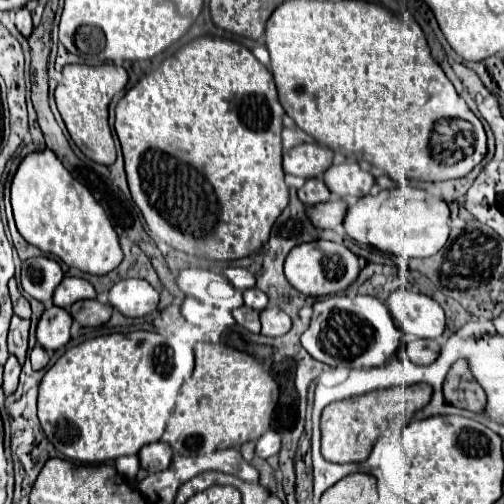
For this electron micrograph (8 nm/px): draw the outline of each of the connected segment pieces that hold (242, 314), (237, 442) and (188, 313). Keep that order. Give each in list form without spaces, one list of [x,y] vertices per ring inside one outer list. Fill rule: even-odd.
[[[243,305],[243,307],[239,307],[239,309],[233,311],[233,317],[235,317],[235,321],[237,321],[241,327],[249,329],[251,333],[259,333],[259,331],[261,331],[259,313],[257,313],[255,309],[249,309],[247,305]]]
[[[197,343],[191,385],[191,389],[181,391],[161,437],[175,453],[241,447],[247,441],[259,439],[269,429],[279,397],[279,385],[263,371],[255,357],[227,345]]]
[[[193,297],[183,299],[181,315],[183,315],[189,323],[193,323],[193,325],[203,325],[203,323],[201,323],[201,315],[199,315],[199,301],[195,301]]]

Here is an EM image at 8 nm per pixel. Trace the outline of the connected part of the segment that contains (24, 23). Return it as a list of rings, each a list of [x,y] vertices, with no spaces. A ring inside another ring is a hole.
[[[25,7],[15,13],[15,25],[17,25],[17,31],[19,31],[23,37],[29,37],[29,35],[31,35],[31,31],[33,31],[31,13],[29,13]]]

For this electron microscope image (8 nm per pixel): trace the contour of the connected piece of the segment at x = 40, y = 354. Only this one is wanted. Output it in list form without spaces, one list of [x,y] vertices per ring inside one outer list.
[[[37,345],[37,347],[31,351],[29,359],[31,359],[33,371],[41,371],[41,369],[49,363],[49,355],[47,355],[47,351],[45,351],[41,345]]]

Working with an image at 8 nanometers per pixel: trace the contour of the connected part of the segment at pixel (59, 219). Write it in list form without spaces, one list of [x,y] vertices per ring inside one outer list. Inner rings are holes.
[[[49,149],[29,153],[11,183],[11,205],[23,239],[43,253],[57,255],[69,267],[89,275],[105,275],[123,261],[119,237],[91,191],[75,181],[57,155]]]

